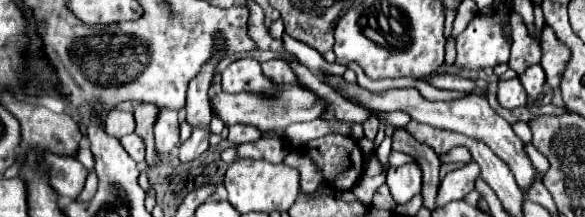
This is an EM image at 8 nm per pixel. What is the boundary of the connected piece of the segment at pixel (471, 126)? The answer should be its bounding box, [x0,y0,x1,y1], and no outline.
[330,75,534,187]

